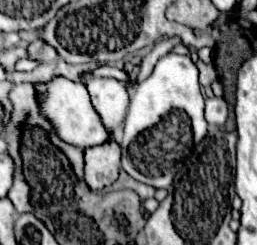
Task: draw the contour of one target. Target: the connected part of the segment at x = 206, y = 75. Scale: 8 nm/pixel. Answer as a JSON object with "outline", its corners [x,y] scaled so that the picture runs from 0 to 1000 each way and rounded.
{"outline":[[[770,245],[763,269],[774,286],[774,335],[805,396],[829,396],[821,343],[844,322],[844,298],[829,261],[802,261]]]}

